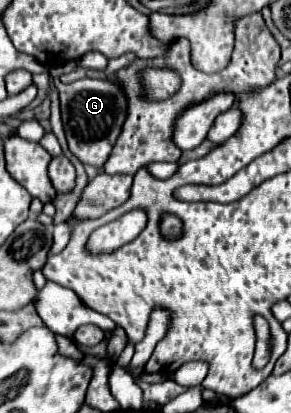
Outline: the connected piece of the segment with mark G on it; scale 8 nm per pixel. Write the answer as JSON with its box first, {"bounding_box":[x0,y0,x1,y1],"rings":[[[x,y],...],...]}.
{"bounding_box":[56,78,126,168],"rings":[[[82,78],[70,84],[56,82],[56,88],[60,92],[60,110],[62,110],[62,122],[70,152],[82,164],[92,164],[96,168],[102,168],[106,158],[110,156],[110,150],[126,118],[126,98],[120,86],[116,86],[112,80]]]}

